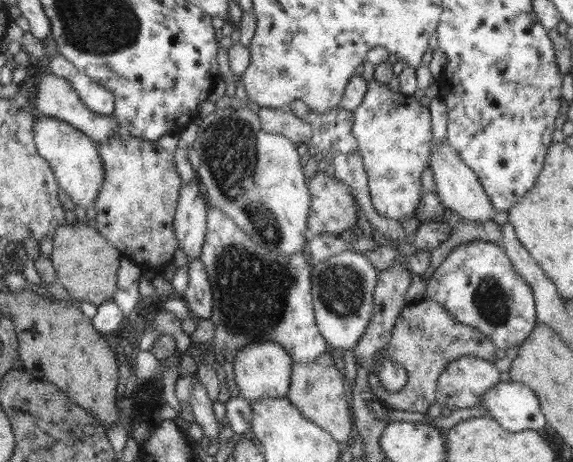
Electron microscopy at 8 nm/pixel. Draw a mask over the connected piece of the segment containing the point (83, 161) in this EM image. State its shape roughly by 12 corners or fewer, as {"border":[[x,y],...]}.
{"border":[[41,115],[34,143],[61,192],[85,209],[104,179],[97,143]]}

